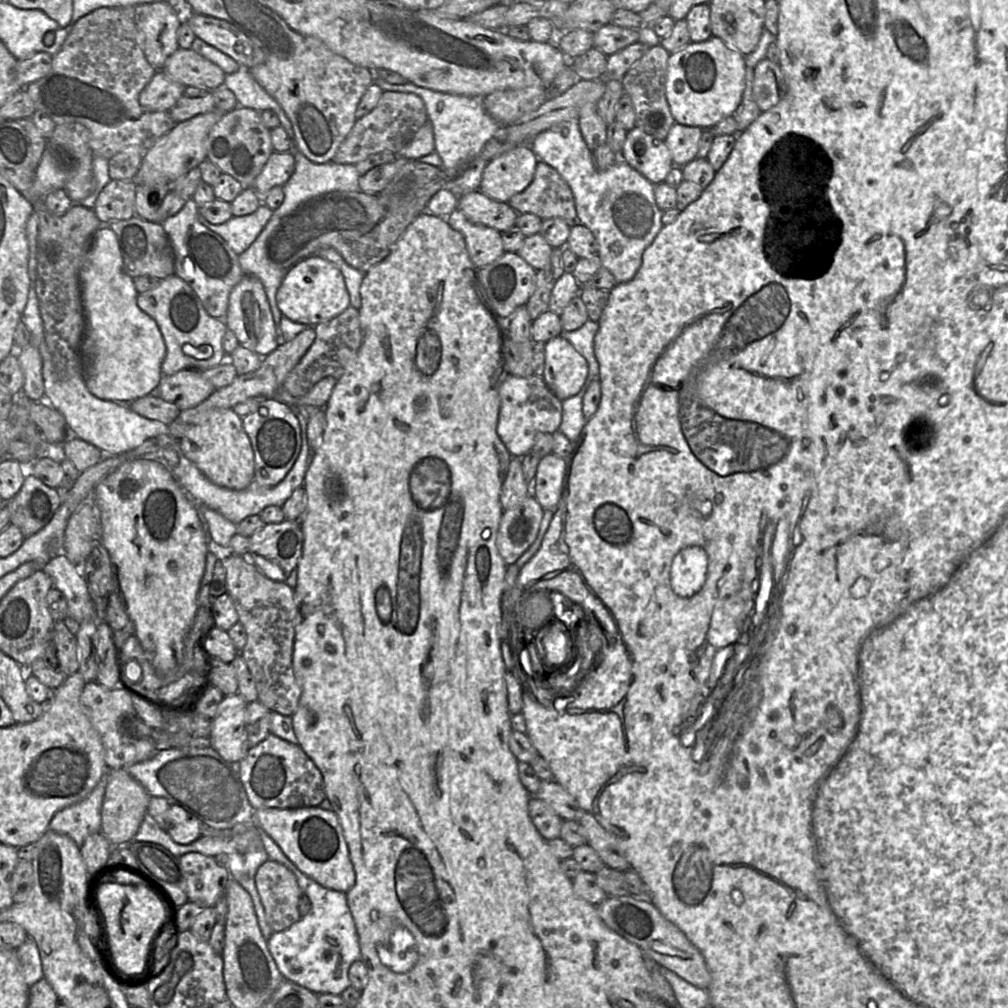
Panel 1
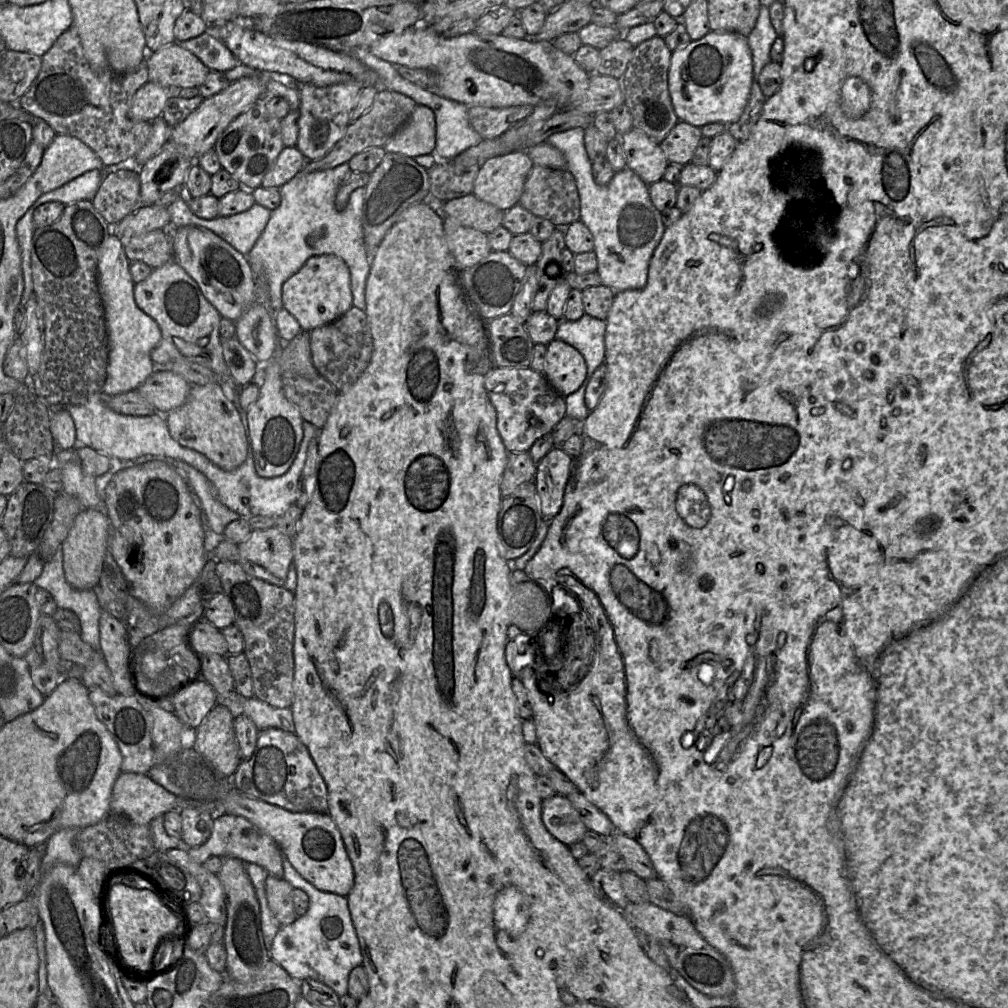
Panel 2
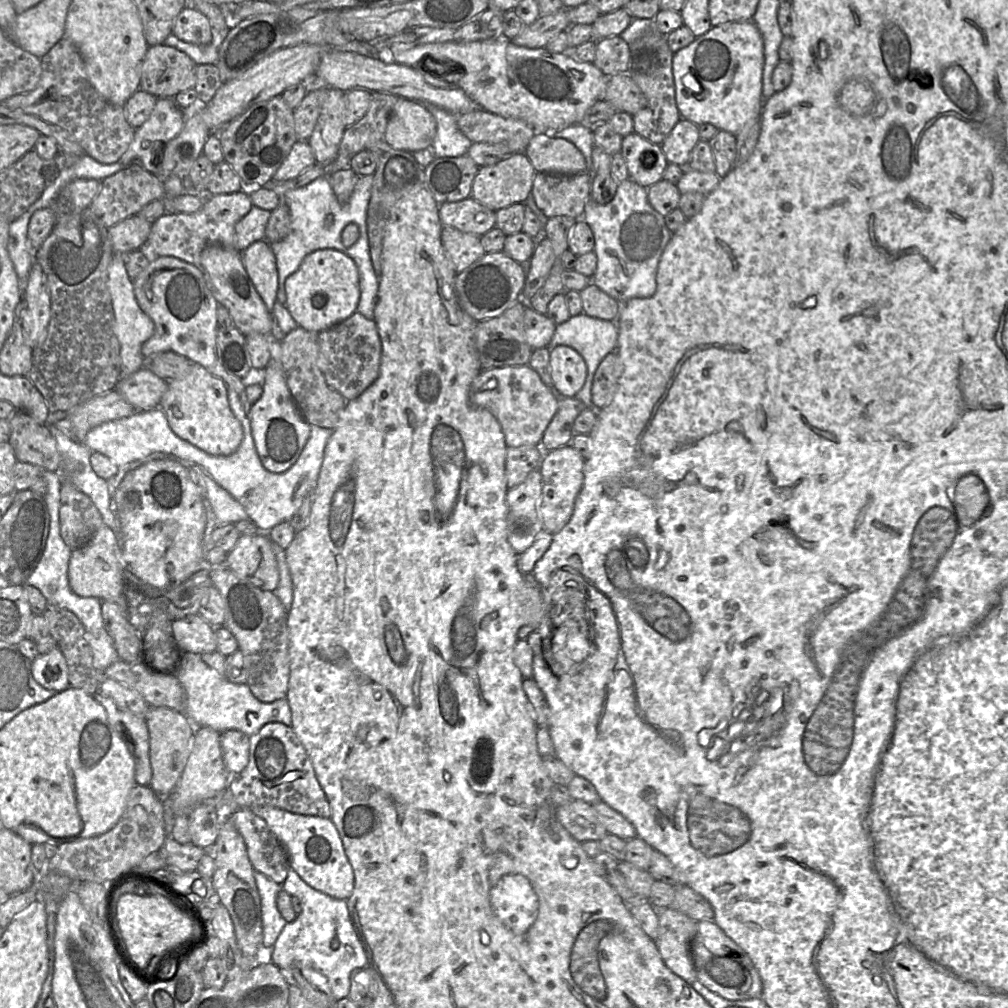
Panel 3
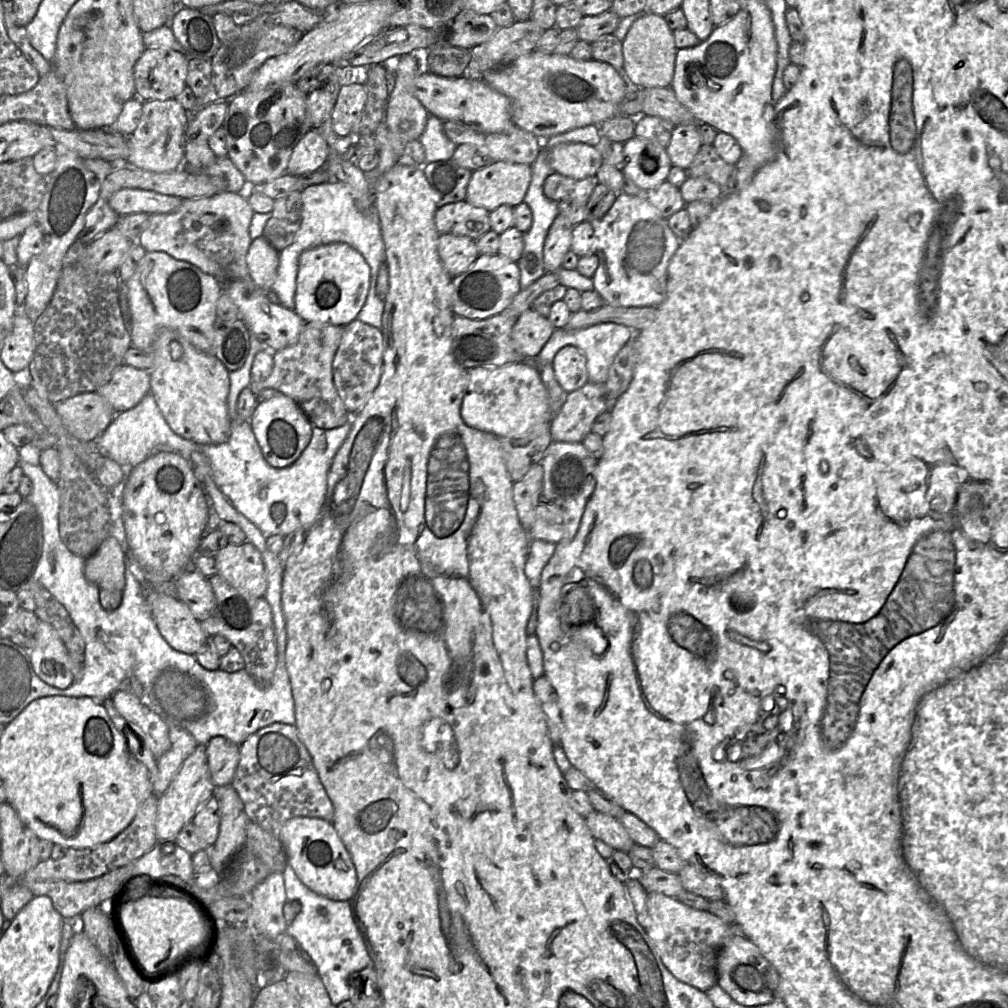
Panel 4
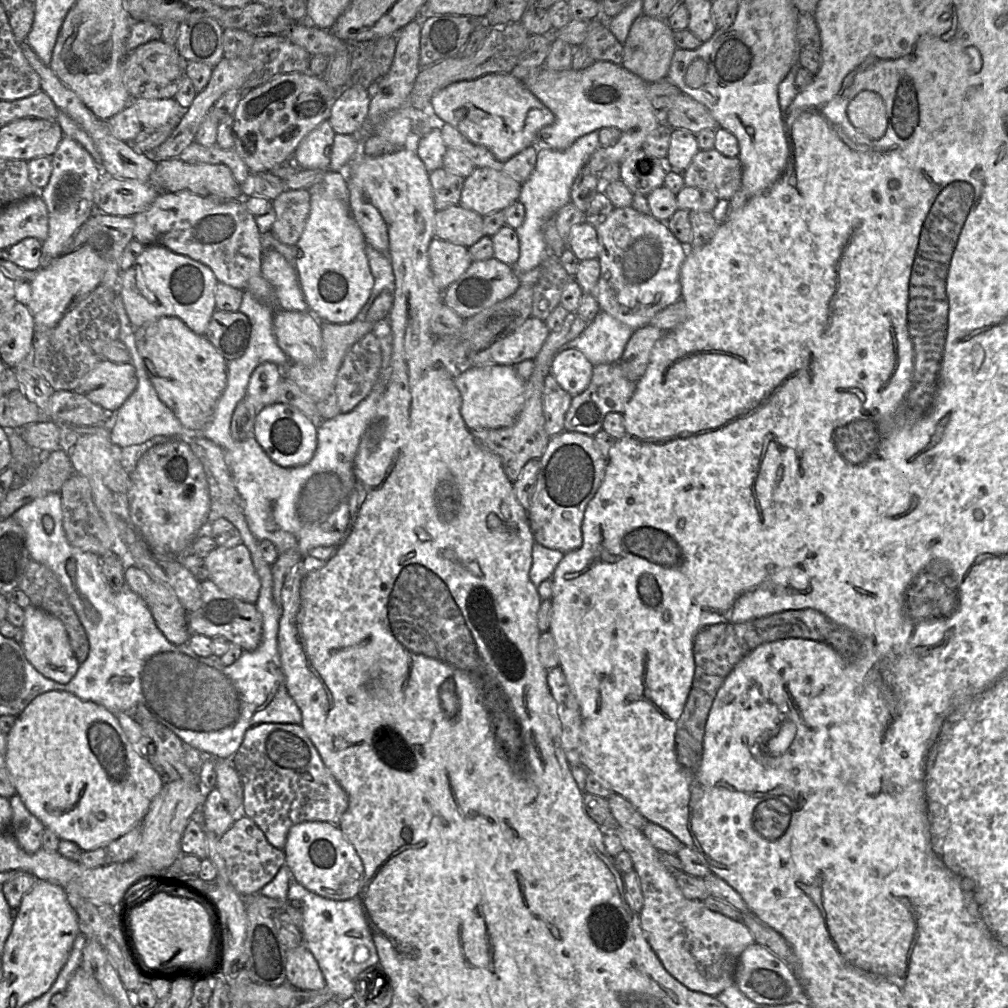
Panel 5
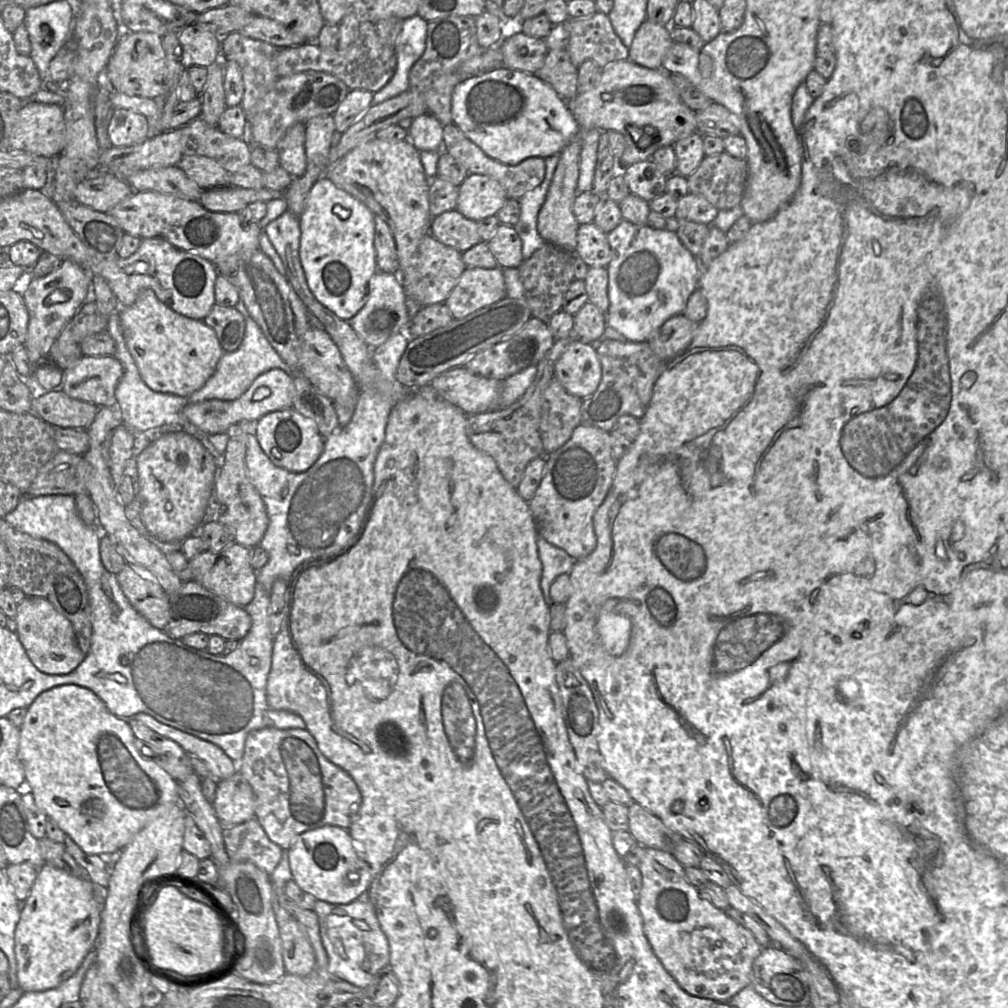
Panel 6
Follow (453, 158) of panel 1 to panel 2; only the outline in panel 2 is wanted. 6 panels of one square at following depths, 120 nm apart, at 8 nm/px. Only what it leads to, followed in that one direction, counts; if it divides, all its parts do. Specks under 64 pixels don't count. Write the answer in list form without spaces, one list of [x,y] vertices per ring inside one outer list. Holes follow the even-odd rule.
[[[368,49],[342,53],[355,53],[356,57],[363,64],[373,70],[379,76],[381,85],[380,89],[399,92],[405,96],[410,97],[417,104],[429,107],[434,112],[436,120],[435,153],[438,156],[438,162],[449,161],[470,147],[478,145],[483,140],[482,137],[472,128],[469,122],[468,106],[438,95],[427,89],[421,88],[412,82],[405,80],[400,76],[395,68],[395,65],[376,57]]]

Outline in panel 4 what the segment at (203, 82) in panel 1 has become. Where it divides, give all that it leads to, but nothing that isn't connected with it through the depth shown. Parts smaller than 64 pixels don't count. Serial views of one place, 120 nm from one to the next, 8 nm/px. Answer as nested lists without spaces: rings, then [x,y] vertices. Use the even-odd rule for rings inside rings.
[[[166,47],[146,48],[134,66],[136,97],[168,100],[187,86],[189,58]]]

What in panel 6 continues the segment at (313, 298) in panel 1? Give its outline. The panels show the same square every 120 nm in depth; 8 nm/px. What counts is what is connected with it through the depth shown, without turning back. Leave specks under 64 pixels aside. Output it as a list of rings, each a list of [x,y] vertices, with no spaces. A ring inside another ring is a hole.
[[[326,176],[312,186],[300,215],[300,260],[306,280],[317,300],[339,318],[349,320],[365,305],[372,290],[372,277],[378,270],[374,248],[375,214],[353,195],[337,187]]]

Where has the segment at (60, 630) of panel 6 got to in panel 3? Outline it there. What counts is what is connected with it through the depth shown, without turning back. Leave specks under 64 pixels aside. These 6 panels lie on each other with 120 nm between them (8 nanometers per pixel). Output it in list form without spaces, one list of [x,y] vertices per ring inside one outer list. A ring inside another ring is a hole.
[[[59,647],[45,654],[38,654],[32,661],[32,675],[44,688],[61,692],[68,688],[68,667]]]

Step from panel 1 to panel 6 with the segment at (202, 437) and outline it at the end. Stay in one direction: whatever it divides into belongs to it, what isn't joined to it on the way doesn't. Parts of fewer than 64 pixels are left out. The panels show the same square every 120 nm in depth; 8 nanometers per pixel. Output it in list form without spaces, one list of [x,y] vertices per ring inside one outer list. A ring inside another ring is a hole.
[[[144,289],[138,295],[135,303],[129,307],[119,307],[119,315],[120,315],[120,324],[121,324],[121,331],[127,346],[129,353],[131,354],[142,378],[143,382],[147,385],[154,392],[158,393],[165,393],[165,394],[172,394],[180,397],[188,397],[192,395],[197,390],[201,389],[205,383],[212,377],[215,373],[219,360],[223,355],[223,350],[219,344],[217,336],[212,328],[207,326],[202,320],[195,320],[183,316],[164,303],[162,303],[156,296],[155,292],[151,289]]]

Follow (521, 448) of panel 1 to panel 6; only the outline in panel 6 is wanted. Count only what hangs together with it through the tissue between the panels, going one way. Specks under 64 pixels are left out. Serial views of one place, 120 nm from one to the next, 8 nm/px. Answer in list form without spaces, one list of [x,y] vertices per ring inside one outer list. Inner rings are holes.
[[[460,366],[437,376],[430,386],[468,416],[500,409],[502,382],[475,375]]]

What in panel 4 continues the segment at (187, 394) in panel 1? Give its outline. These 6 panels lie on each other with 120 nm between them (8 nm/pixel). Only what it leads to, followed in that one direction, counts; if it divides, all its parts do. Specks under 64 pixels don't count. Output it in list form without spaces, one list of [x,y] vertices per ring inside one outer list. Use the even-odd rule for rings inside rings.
[[[122,365],[114,371],[110,381],[96,392],[116,413],[120,413],[137,406],[150,391],[149,372]]]

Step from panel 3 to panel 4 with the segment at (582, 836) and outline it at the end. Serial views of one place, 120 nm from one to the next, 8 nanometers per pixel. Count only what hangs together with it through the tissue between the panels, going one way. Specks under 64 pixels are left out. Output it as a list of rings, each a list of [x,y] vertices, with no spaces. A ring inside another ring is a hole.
[[[594,810],[585,823],[595,839],[604,841],[615,850],[629,852],[634,842],[621,822],[603,812]]]

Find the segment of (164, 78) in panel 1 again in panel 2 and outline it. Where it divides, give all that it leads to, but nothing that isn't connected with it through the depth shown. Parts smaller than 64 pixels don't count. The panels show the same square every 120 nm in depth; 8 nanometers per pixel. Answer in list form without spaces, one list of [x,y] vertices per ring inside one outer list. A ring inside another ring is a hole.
[[[148,81],[135,93],[130,116],[138,121],[148,121],[162,117],[166,102],[171,95],[171,90]]]

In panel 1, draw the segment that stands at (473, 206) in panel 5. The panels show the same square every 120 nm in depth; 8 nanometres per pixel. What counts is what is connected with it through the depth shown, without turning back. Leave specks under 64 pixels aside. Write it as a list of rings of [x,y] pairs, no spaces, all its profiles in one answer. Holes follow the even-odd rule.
[[[529,144],[518,145],[488,161],[483,172],[480,191],[494,200],[508,203],[511,197],[524,191],[531,184],[538,161],[538,157]]]

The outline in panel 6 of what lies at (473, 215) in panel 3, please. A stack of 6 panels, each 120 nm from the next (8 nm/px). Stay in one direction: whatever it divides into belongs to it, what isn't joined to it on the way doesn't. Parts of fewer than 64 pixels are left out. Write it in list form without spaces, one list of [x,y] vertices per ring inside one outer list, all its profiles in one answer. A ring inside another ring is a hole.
[[[457,209],[435,216],[430,233],[438,241],[462,253],[482,241],[477,221],[465,217]]]

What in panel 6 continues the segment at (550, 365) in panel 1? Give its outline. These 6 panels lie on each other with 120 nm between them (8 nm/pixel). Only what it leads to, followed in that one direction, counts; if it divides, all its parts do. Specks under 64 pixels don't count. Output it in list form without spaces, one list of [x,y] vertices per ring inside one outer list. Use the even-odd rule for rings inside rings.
[[[575,339],[555,363],[554,378],[579,399],[591,396],[602,377],[596,345]]]

